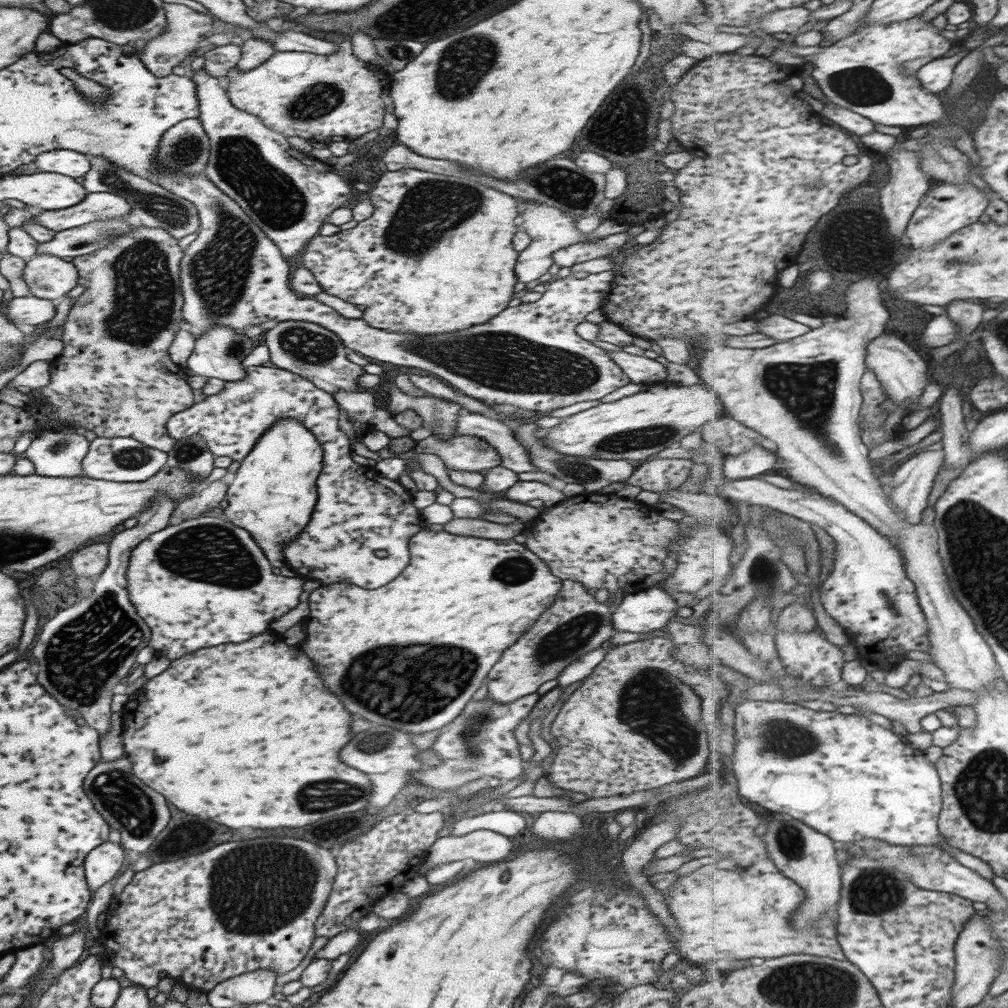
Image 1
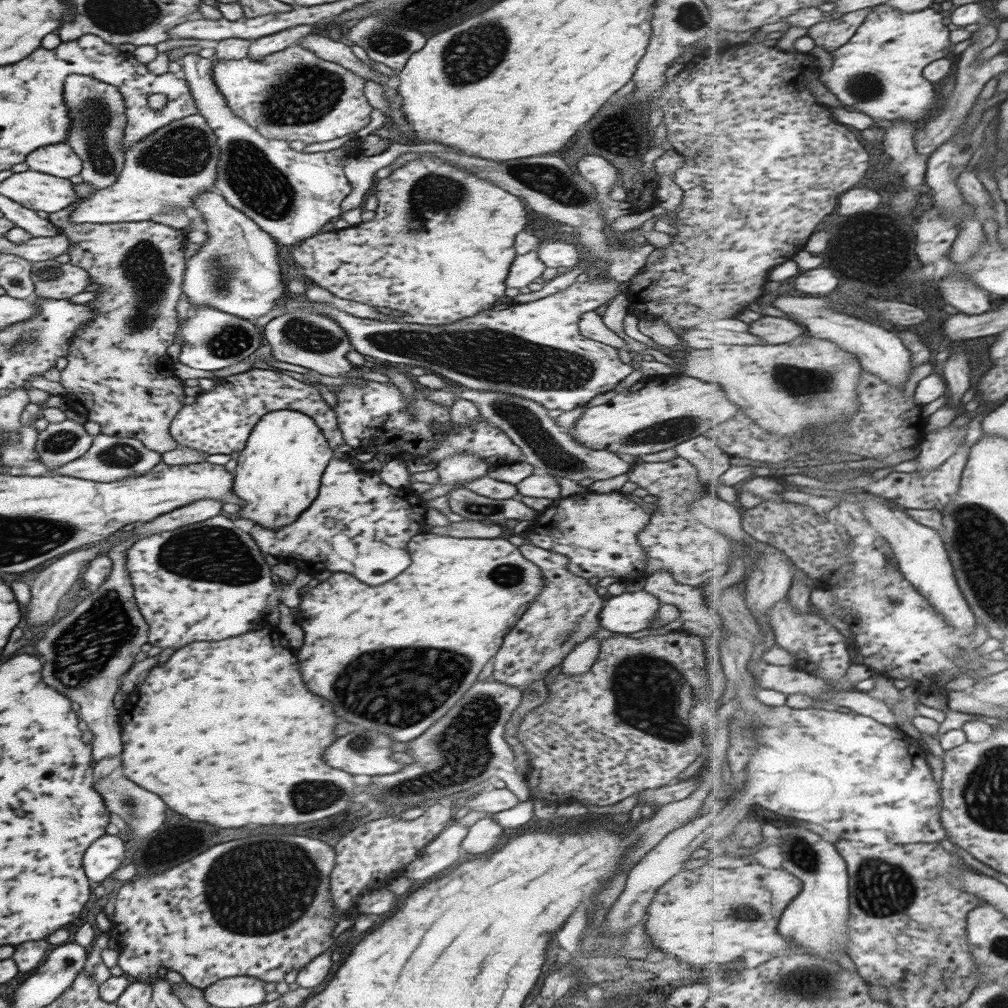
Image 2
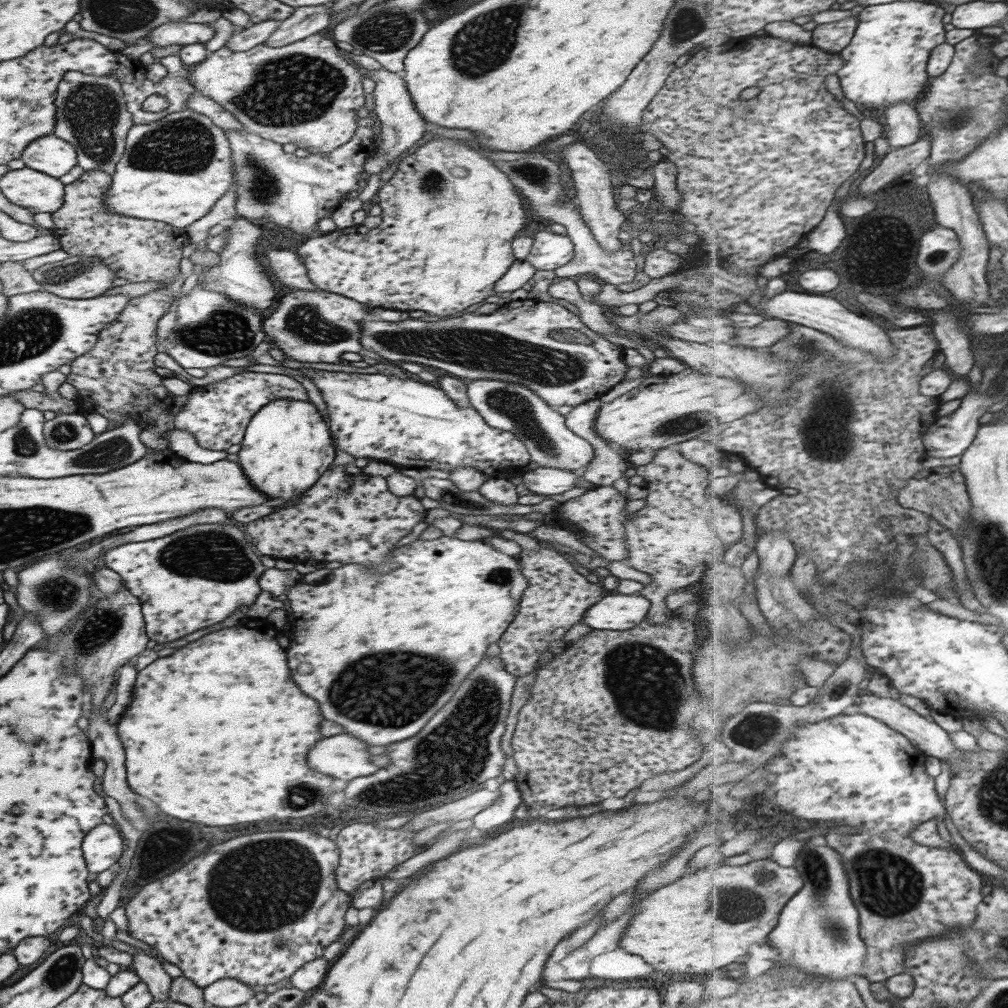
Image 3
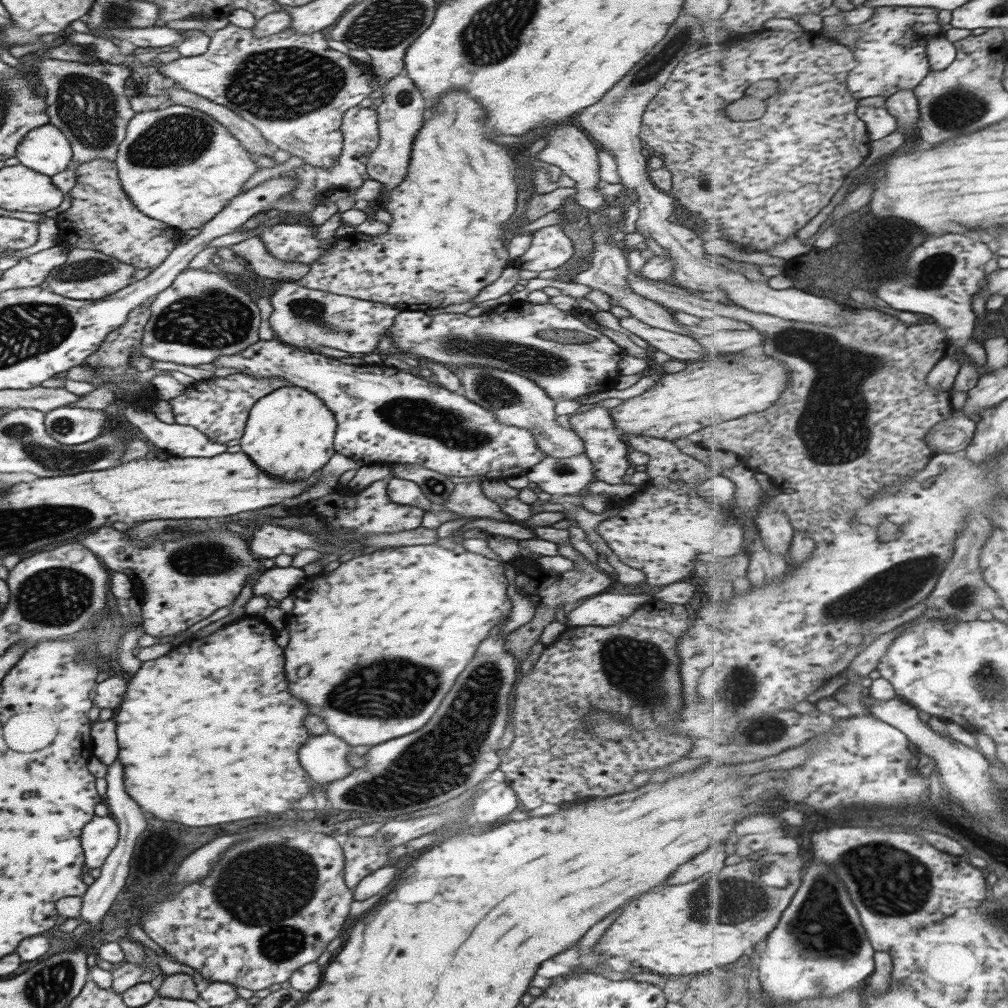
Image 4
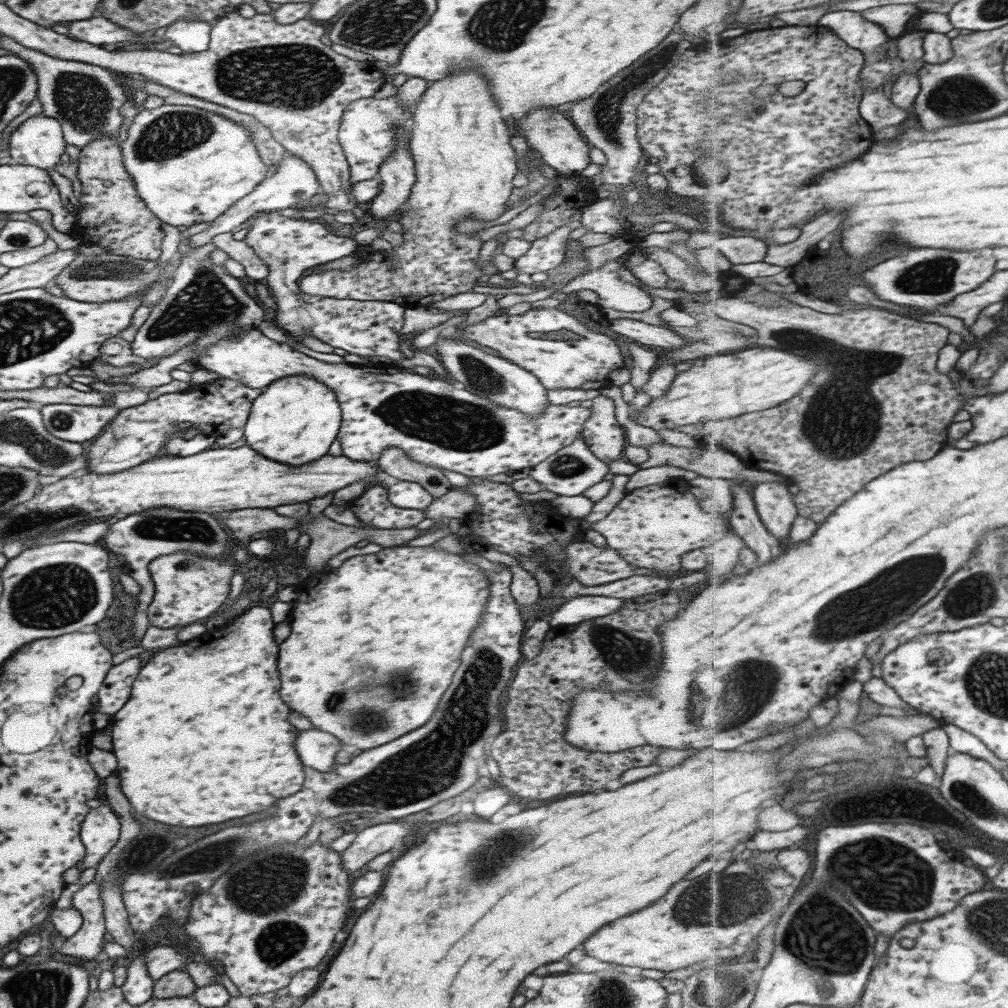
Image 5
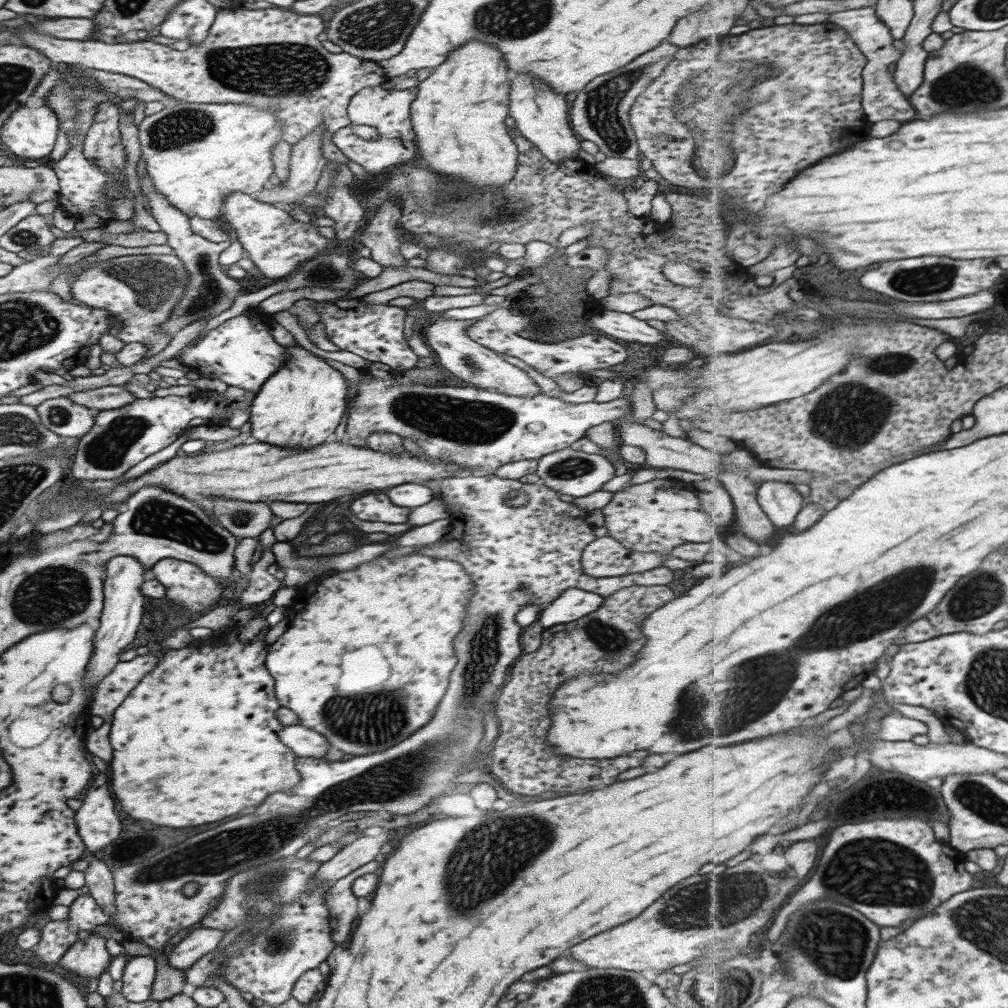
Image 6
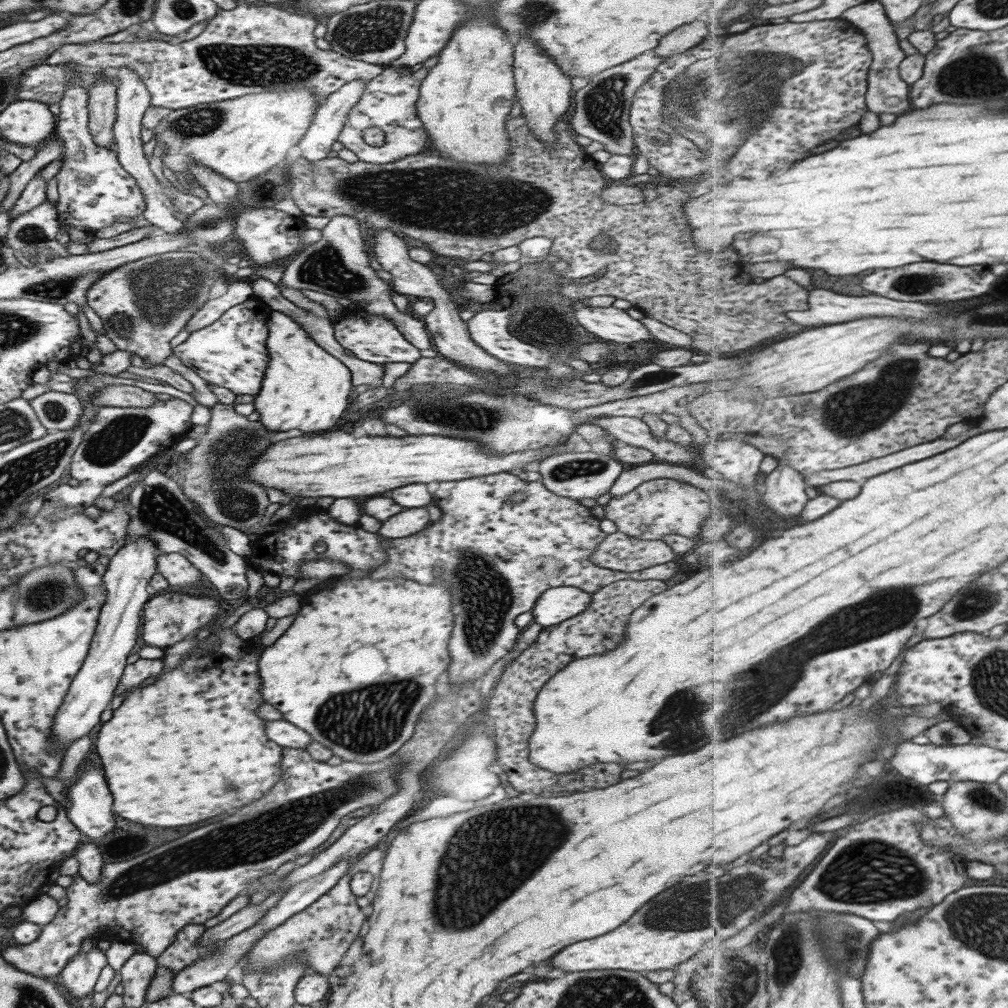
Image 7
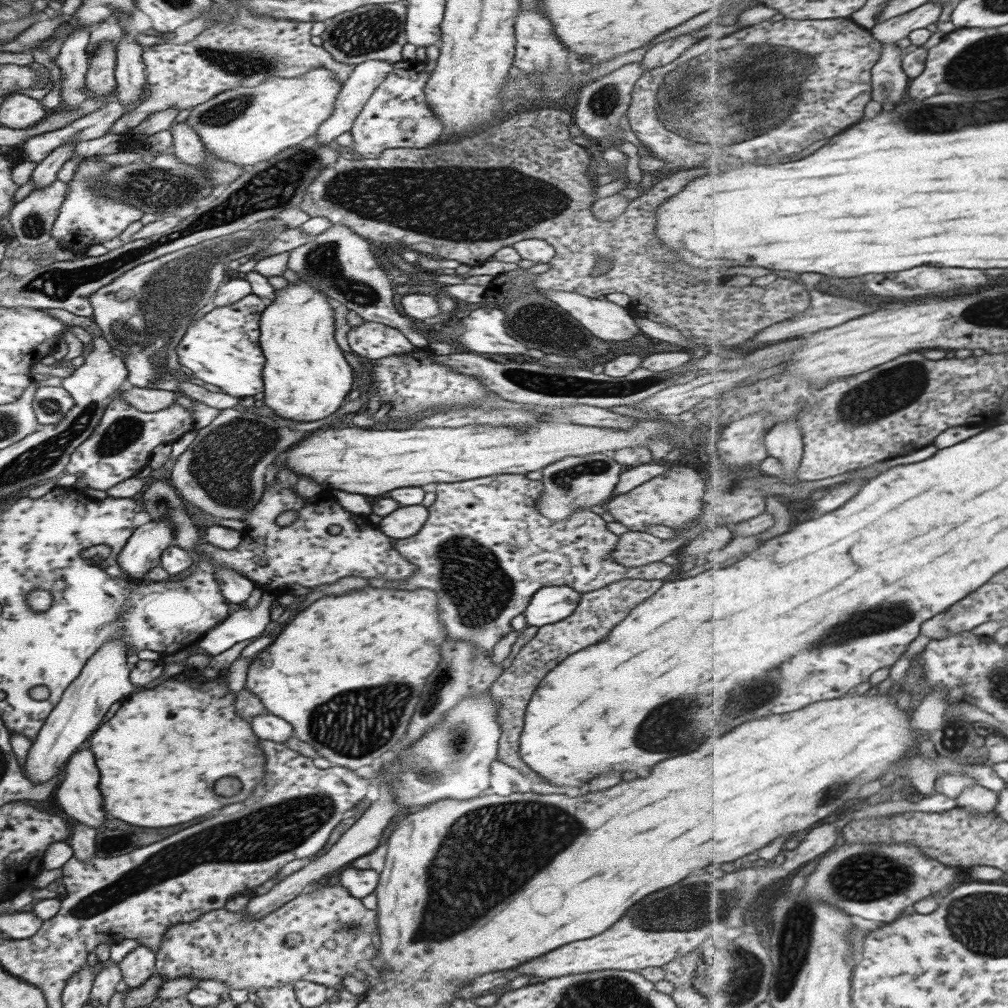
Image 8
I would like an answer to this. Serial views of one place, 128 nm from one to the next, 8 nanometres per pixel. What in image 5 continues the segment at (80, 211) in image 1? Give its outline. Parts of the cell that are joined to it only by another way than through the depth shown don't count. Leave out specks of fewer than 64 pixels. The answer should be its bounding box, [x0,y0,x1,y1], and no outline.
[118,105,269,227]

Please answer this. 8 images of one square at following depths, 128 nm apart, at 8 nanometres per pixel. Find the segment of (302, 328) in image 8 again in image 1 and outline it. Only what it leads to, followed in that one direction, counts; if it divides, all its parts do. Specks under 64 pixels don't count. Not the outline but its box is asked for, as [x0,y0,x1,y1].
[217,417,323,568]

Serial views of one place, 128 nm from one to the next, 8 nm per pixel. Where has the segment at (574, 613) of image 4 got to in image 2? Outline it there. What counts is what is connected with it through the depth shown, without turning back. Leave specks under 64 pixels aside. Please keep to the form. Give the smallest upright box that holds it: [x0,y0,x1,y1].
[599,589,660,635]

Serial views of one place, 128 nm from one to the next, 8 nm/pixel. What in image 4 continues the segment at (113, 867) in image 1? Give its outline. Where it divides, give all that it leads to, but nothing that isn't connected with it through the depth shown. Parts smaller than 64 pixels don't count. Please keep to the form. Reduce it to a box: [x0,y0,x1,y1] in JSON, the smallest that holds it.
[79,815,118,871]

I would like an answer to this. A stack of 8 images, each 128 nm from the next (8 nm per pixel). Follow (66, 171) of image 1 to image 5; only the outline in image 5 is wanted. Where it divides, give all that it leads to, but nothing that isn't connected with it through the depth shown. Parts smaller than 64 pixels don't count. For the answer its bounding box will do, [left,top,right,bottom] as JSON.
[8,114,65,170]

